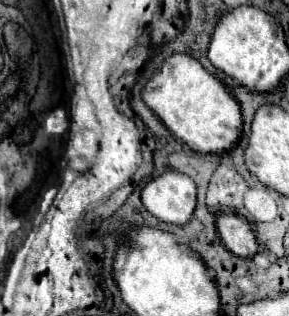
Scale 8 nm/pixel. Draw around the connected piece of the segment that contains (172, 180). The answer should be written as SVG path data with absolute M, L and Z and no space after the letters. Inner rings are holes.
M167 168L141 190L143 206L159 220L185 224L195 210L195 182L175 168Z

